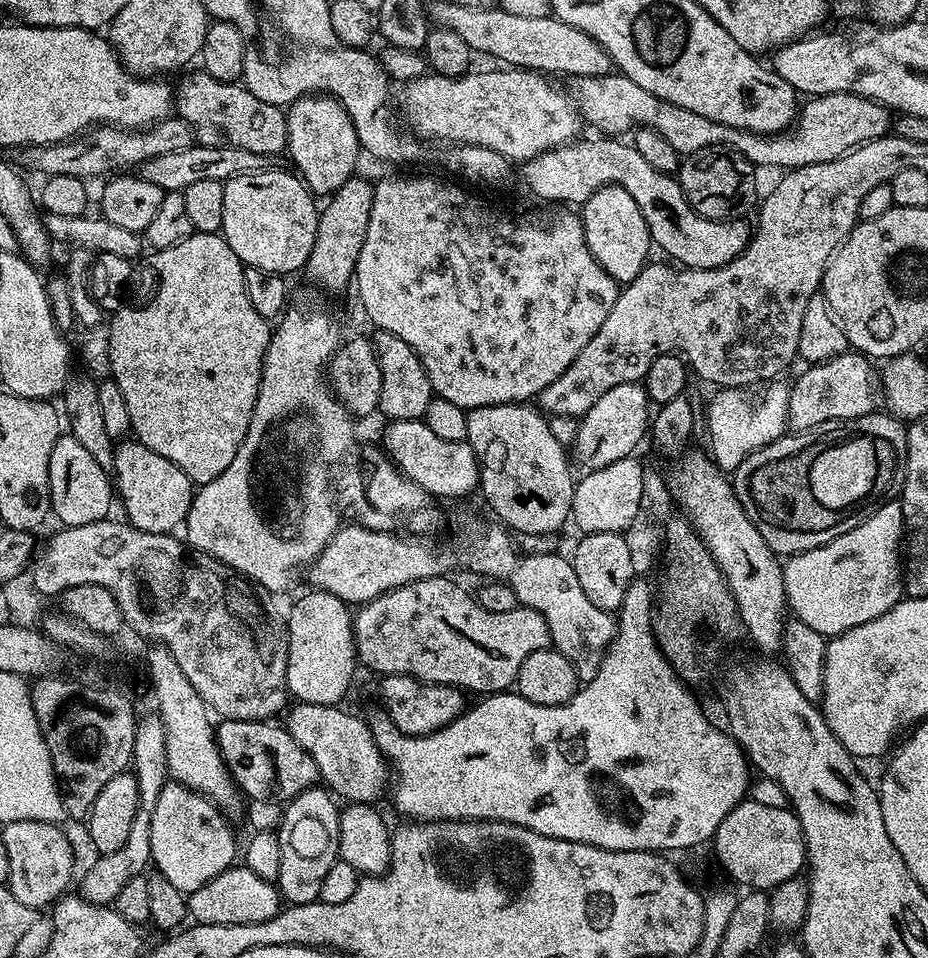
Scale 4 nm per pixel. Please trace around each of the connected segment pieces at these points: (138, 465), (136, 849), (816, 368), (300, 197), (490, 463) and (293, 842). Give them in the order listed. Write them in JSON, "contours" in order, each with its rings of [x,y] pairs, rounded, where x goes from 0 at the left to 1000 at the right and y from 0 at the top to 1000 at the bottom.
{"contours":[[[[135,458],[124,465],[124,470],[119,493],[123,498],[123,511],[128,525],[129,522],[134,525],[137,546],[162,557],[189,556],[203,540],[207,527],[207,500],[196,495],[196,491],[192,491],[192,486],[188,486],[183,478],[166,474],[166,470],[162,470],[162,466],[157,466],[152,459]]],[[[167,746],[159,747],[150,753],[147,757],[147,769],[144,770],[144,783],[142,784],[142,796],[140,799],[141,805],[144,807],[149,823],[149,837],[151,840],[148,843],[148,849],[144,850],[144,862],[140,862],[140,875],[136,875],[134,884],[123,887],[122,889],[113,889],[111,891],[105,892],[103,899],[96,904],[91,910],[91,915],[86,919],[86,927],[84,927],[85,934],[89,935],[91,938],[96,939],[99,944],[115,944],[117,946],[124,945],[127,933],[131,930],[131,925],[136,925],[136,921],[140,921],[140,916],[149,916],[150,914],[156,913],[157,907],[155,905],[161,905],[164,902],[164,892],[162,891],[162,854],[166,854],[166,840],[170,837],[170,829],[175,829],[178,818],[182,817],[183,811],[181,808],[181,796],[179,795],[179,766],[177,765],[177,755],[172,753]]],[[[915,365],[903,370],[899,374],[894,374],[890,378],[885,380],[873,380],[870,381],[865,386],[866,389],[859,395],[858,398],[852,398],[851,404],[849,406],[849,446],[850,448],[857,449],[859,451],[872,451],[877,445],[883,443],[889,443],[895,438],[919,438],[926,434],[932,434],[933,431],[941,429],[946,422],[946,388],[945,385],[940,385],[941,377],[936,373],[932,372],[930,367],[923,367],[921,365]]],[[[289,173],[241,189],[244,212],[239,218],[239,245],[248,261],[256,265],[259,275],[266,279],[303,286],[322,285],[334,269],[334,261],[338,261],[338,248],[345,231],[343,213],[341,215],[343,209],[322,183],[310,180],[301,180]]],[[[561,420],[558,422],[533,422],[532,424],[510,426],[504,430],[503,434],[503,460],[511,470],[513,478],[517,484],[517,503],[515,506],[517,516],[520,516],[531,534],[537,539],[534,541],[546,552],[550,552],[551,554],[556,553],[563,557],[567,557],[566,561],[569,562],[574,559],[596,558],[608,545],[610,547],[613,544],[616,533],[620,500],[619,496],[616,497],[614,493],[614,486],[610,476],[610,474],[612,475],[612,472],[610,468],[608,470],[605,463],[607,460],[602,457],[602,454],[591,442],[593,442],[592,437],[584,430],[582,430],[579,425],[575,425],[567,420]]],[[[337,820],[305,840],[297,868],[300,883],[304,883],[304,904],[296,922],[311,945],[342,943],[347,921],[364,899],[367,844],[362,843],[361,838],[363,836],[352,822]]]]}

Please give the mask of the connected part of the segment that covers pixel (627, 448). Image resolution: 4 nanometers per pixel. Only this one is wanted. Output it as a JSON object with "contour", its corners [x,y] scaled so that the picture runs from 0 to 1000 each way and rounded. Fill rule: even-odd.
{"contour":[[[693,400],[671,401],[662,403],[662,407],[653,407],[636,428],[631,428],[624,435],[615,471],[621,471],[625,480],[634,483],[635,490],[657,486],[657,482],[666,482],[670,478],[682,475],[685,467],[696,459],[696,452],[700,447],[700,419],[698,408]],[[621,459],[621,460],[620,460]]]}

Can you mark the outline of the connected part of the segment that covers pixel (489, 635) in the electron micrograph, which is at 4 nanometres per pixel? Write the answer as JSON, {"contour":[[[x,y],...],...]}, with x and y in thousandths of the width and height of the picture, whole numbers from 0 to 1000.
{"contour":[[[469,601],[468,603],[459,603],[450,608],[442,608],[432,614],[420,616],[416,620],[412,620],[407,624],[403,624],[397,630],[387,632],[383,636],[381,646],[379,649],[379,659],[384,661],[384,683],[389,694],[392,693],[401,701],[409,701],[411,707],[416,706],[444,706],[448,710],[453,710],[457,714],[477,714],[487,718],[494,718],[501,723],[517,722],[516,724],[533,724],[536,722],[548,721],[556,713],[556,705],[558,698],[563,696],[563,691],[567,691],[567,687],[571,687],[571,683],[575,683],[580,678],[592,675],[591,654],[588,653],[588,645],[584,645],[584,641],[580,641],[580,637],[574,635],[566,635],[557,633],[554,637],[544,637],[542,641],[532,641],[532,637],[519,637],[519,633],[506,617],[503,618],[496,610],[490,610],[487,603],[483,601]]]}

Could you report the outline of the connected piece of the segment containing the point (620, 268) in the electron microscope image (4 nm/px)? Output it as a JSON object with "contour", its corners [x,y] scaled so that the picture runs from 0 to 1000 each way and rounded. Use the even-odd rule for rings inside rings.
{"contour":[[[654,192],[644,197],[627,214],[627,229],[631,257],[636,257],[636,265],[640,265],[644,278],[649,278],[649,282],[653,282],[653,286],[657,286],[657,290],[662,290],[665,297],[671,299],[679,295],[694,280],[699,270],[698,259],[704,258],[703,246],[698,243],[696,228],[692,228],[692,219],[688,219],[688,211],[683,211],[683,207],[679,207],[679,203],[675,203],[670,194]]]}

